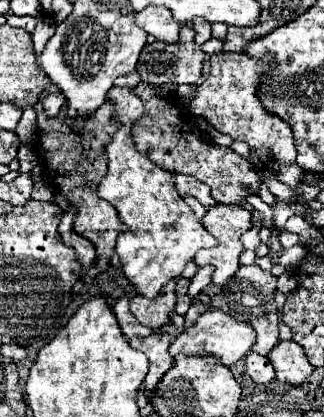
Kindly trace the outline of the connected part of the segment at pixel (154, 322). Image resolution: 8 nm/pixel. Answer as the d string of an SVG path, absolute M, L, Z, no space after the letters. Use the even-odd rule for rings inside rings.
M168 282L168 286L164 286L164 290L160 292L158 298L148 300L140 294L136 294L136 298L130 300L130 310L132 314L138 318L140 324L158 330L162 328L174 312L176 306L176 294L174 294L174 282Z

